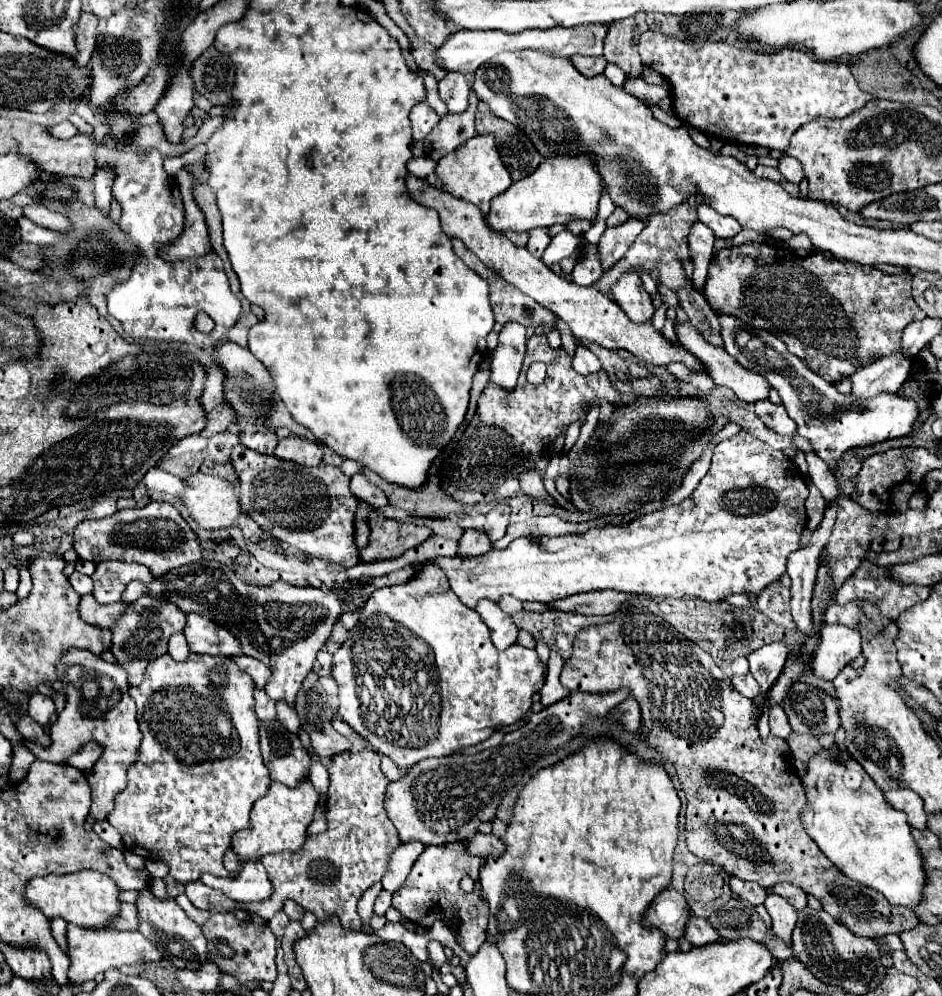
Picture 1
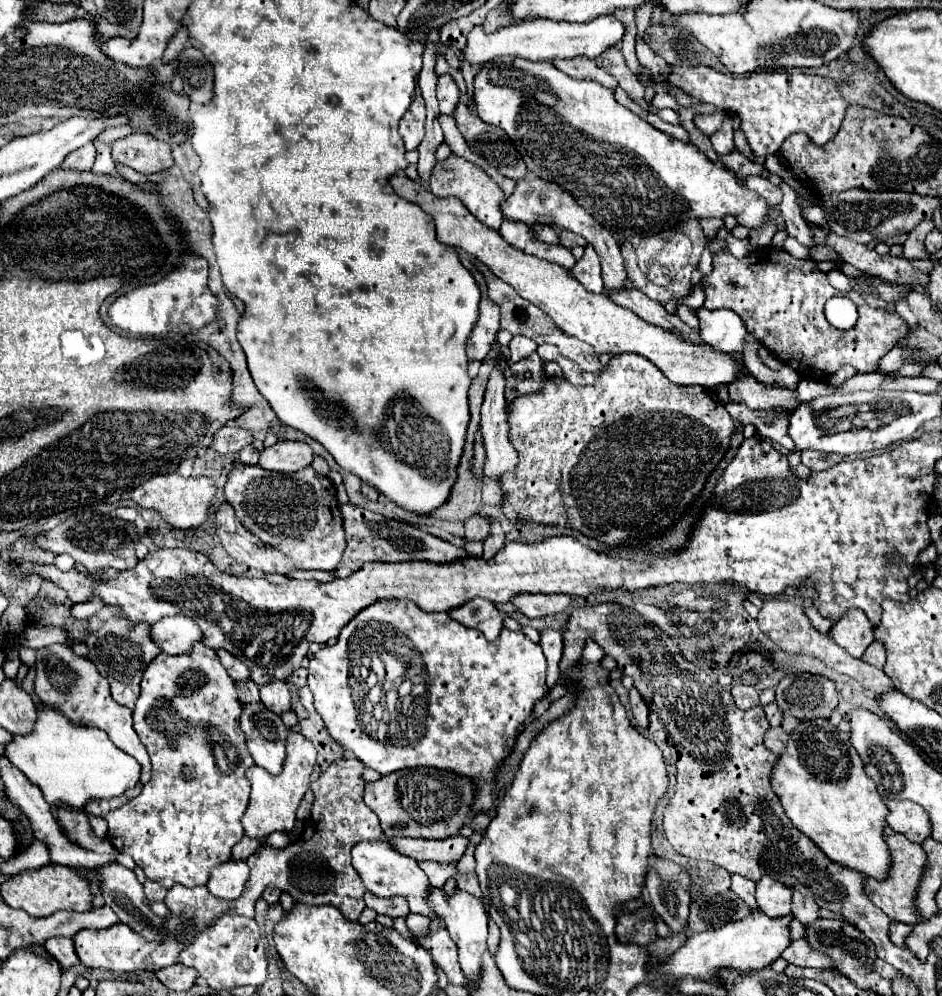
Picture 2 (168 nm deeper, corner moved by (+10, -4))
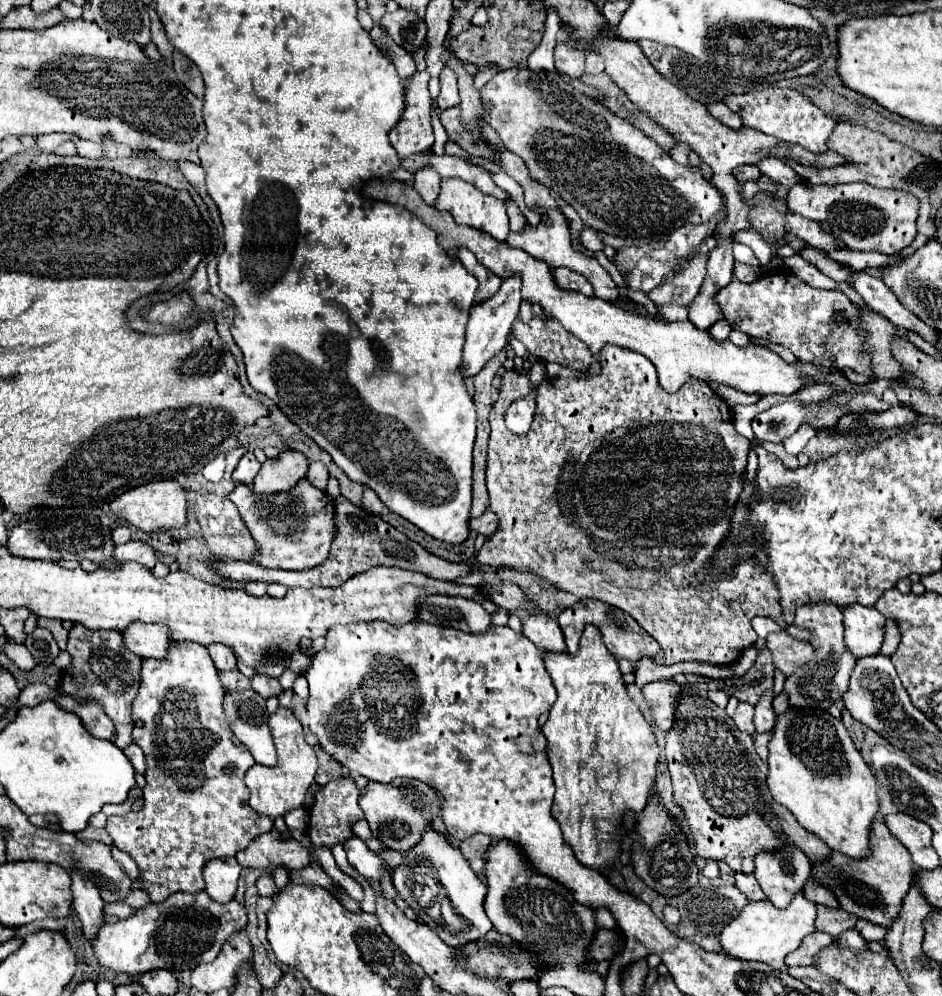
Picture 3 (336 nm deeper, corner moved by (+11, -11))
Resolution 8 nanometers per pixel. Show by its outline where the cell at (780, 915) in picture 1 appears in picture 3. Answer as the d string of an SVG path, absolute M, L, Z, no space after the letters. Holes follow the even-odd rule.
M798 847L760 851L754 871L762 891L776 907L786 907L810 877L810 859Z

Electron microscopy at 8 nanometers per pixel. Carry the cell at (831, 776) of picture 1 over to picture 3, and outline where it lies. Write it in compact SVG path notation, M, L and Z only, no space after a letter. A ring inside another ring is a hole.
M788 705L782 715L776 715L772 737L768 741L768 753L768 787L772 797L790 809L798 823L816 833L832 851L840 851L852 859L868 857L870 825L878 813L876 779L854 747L842 721L834 719L828 711L800 711L800 707Z

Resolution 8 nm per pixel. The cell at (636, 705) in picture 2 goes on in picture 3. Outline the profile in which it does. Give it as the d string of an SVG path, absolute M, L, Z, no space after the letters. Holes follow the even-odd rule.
M662 679L644 685L642 693L650 701L650 711L654 721L662 731L672 729L674 725L674 711L676 711L676 699L680 697L680 687L686 687L686 683L678 683L676 679Z

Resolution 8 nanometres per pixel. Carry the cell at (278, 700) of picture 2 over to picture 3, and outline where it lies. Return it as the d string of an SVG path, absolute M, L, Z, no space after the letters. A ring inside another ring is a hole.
M258 673L258 675L252 675L252 689L256 691L256 693L260 693L264 699L268 699L270 695L280 695L282 693L282 687L280 687L280 683L278 683L278 679L274 679L274 677L268 677L268 675L264 675L264 673Z

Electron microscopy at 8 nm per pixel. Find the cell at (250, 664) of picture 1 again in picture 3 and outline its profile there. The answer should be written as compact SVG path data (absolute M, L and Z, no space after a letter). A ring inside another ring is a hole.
M212 643L212 647L206 647L208 649L208 653L212 655L212 661L214 661L214 665L220 669L220 671L226 671L226 669L238 669L236 667L236 657L234 657L234 653L228 649L228 647L224 647L224 645L216 645L216 643Z

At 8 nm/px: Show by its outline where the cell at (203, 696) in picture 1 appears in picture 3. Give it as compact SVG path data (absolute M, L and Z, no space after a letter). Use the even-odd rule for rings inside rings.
M172 643L164 659L144 659L140 671L140 689L132 703L132 741L144 751L146 757L146 787L144 807L138 813L124 817L108 817L106 831L114 845L128 853L140 869L140 889L144 889L152 901L166 901L172 893L204 891L202 869L210 859L234 857L246 849L256 837L272 831L274 825L264 825L264 817L256 815L248 805L248 787L244 785L244 773L256 761L252 753L232 735L224 707L224 687L218 679L208 651L196 643Z

